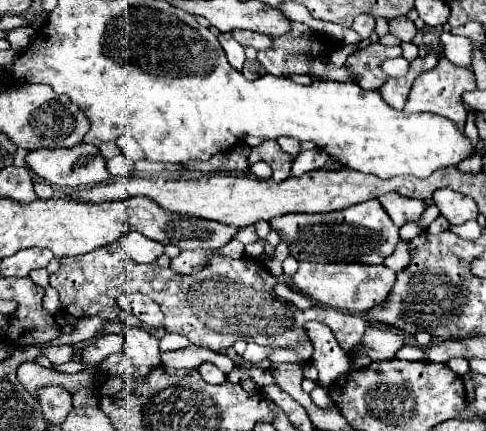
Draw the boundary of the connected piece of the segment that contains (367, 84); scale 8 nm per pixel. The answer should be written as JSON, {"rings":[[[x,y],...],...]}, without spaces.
{"rings":[[[371,43],[367,49],[359,49],[347,57],[345,67],[349,69],[351,81],[363,89],[379,89],[387,75],[381,71],[381,63],[389,57],[399,57],[401,47],[385,47],[381,43]]]}

